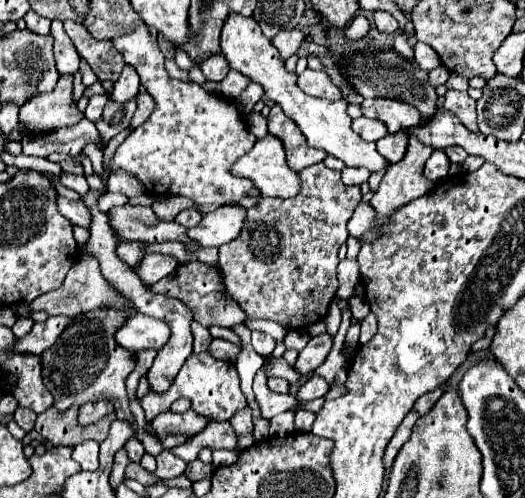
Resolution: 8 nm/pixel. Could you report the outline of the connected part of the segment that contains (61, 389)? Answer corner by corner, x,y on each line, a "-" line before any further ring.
101,306
89,312
83,312
83,322
73,322
67,326
59,340
41,354
41,368
43,368
43,384
55,398
57,410
67,410
69,406
109,400
115,404
117,418
129,422
131,428
137,432
135,416
129,410
129,398
125,390
125,380
135,368
135,354
115,342
115,332
129,320
127,310
117,310
109,306

